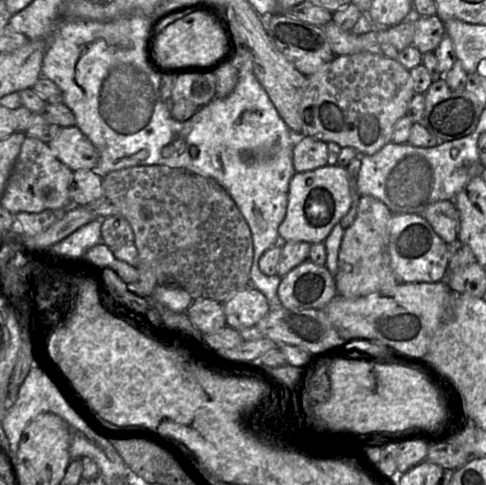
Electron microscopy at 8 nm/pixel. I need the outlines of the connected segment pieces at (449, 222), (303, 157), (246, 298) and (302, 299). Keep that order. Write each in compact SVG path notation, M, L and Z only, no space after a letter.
M453 200L434 202L420 215L445 243L450 244L458 238L460 218Z
M296 136L293 166L296 172L306 172L327 165L327 143L311 136Z
M251 285L235 292L222 306L226 325L237 331L255 326L271 310L266 297Z
M309 259L303 261L284 275L277 290L280 305L287 309L323 310L336 294L335 277L325 265L316 265Z

